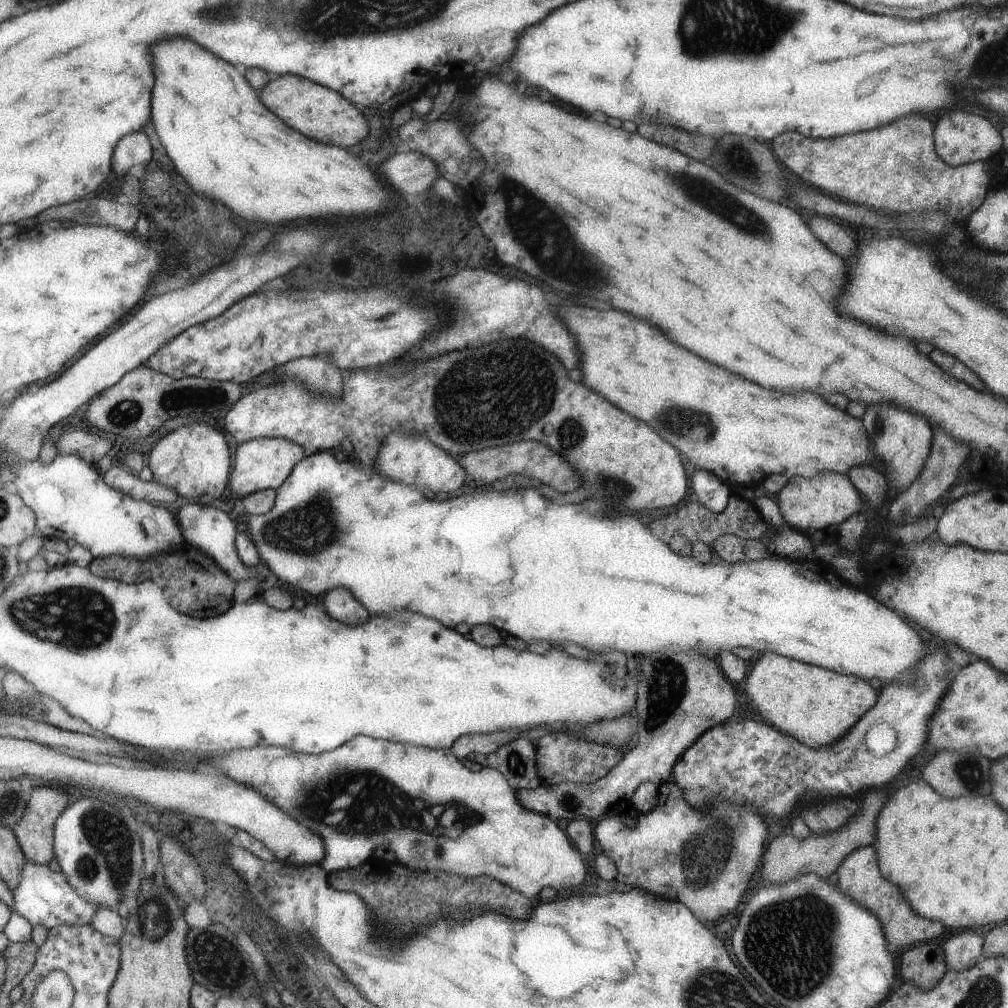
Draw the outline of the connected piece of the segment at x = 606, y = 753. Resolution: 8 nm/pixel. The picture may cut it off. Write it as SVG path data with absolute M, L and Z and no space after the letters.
M553 730L550 733L541 733L535 744L535 754L537 754L535 770L539 777L539 784L551 786L562 782L595 782L622 760L624 751L613 748L613 746L581 740L569 732L564 732L564 730Z

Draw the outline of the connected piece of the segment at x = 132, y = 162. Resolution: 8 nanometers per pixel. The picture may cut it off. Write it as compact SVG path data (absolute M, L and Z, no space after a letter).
M135 132L131 136L125 136L119 142L119 148L113 156L113 172L117 176L125 176L135 165L147 164L151 160L154 151L150 140L143 132Z

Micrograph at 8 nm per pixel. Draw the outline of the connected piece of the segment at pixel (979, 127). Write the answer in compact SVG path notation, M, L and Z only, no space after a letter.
M949 110L939 116L939 120L935 122L934 136L938 155L952 167L975 161L984 163L985 160L981 158L987 158L1001 148L1002 136L989 124L989 120L977 114L967 114L963 110Z

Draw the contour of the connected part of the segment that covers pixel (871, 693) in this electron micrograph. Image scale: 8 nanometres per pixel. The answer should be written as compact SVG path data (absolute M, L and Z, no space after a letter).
M765 652L755 662L747 676L745 688L767 724L795 736L795 740L807 744L809 748L835 744L835 740L846 734L878 700L875 690L861 678L807 666L773 652Z

